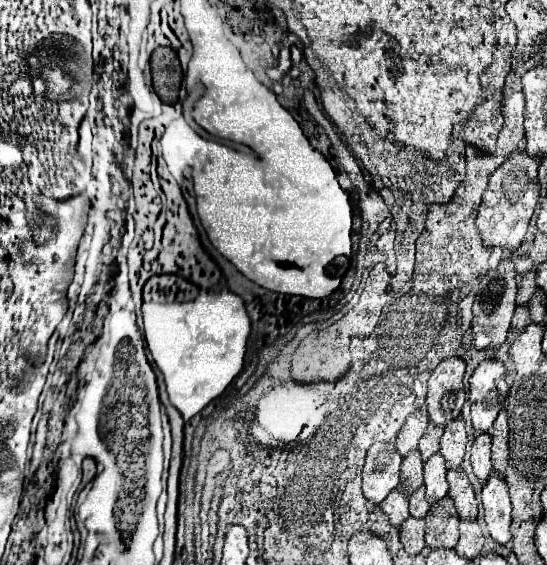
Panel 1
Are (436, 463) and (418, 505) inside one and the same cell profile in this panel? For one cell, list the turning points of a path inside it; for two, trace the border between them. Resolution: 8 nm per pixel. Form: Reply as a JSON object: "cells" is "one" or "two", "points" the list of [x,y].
{"cells":"two","points":[[423,487],[425,487],[426,500],[431,505]]}

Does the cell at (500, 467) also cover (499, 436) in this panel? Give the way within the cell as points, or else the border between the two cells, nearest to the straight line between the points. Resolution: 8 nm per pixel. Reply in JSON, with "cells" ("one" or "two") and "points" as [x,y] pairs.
{"cells":"one","points":[[503,452]]}

